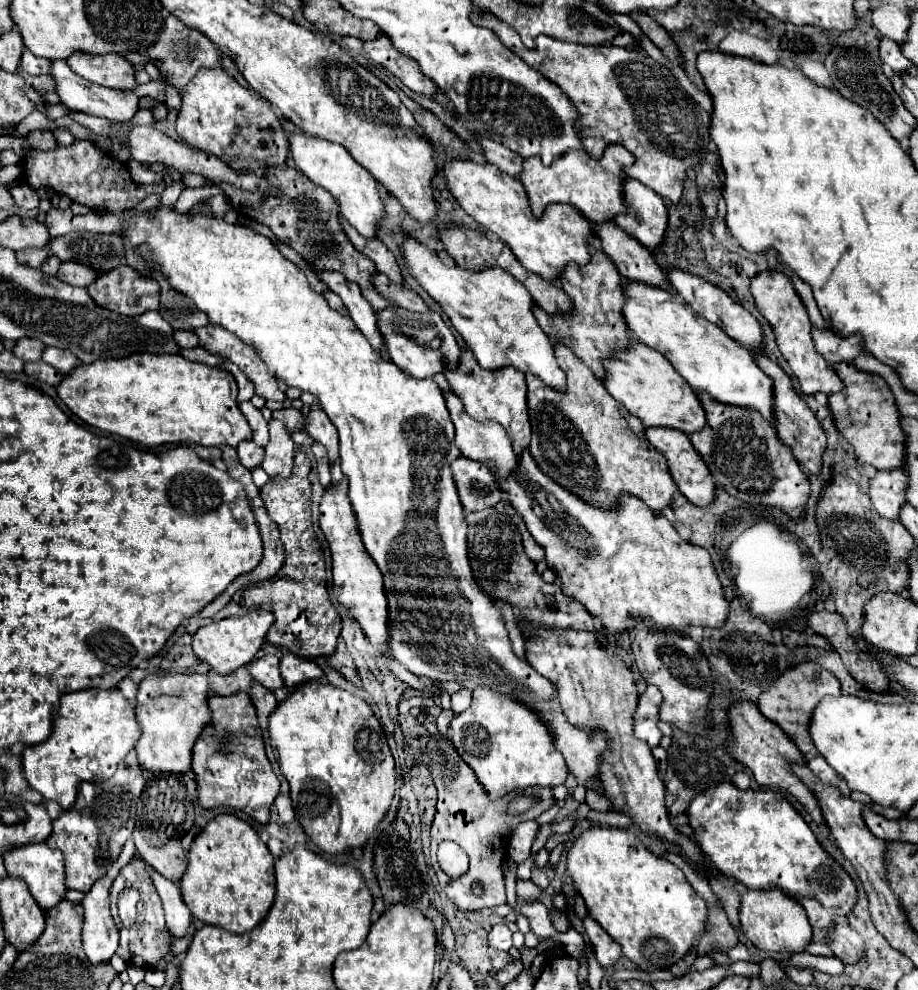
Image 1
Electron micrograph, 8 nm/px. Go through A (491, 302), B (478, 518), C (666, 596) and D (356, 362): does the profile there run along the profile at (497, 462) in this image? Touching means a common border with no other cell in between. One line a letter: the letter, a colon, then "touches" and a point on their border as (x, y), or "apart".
A: apart
B: apart
C: touches (510, 472)
D: touches (451, 422)

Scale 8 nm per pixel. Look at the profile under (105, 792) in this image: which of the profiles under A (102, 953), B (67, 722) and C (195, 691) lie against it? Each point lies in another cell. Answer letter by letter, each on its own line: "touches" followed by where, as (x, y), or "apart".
A: touches (110, 868)
B: touches (116, 768)
C: touches (138, 761)

